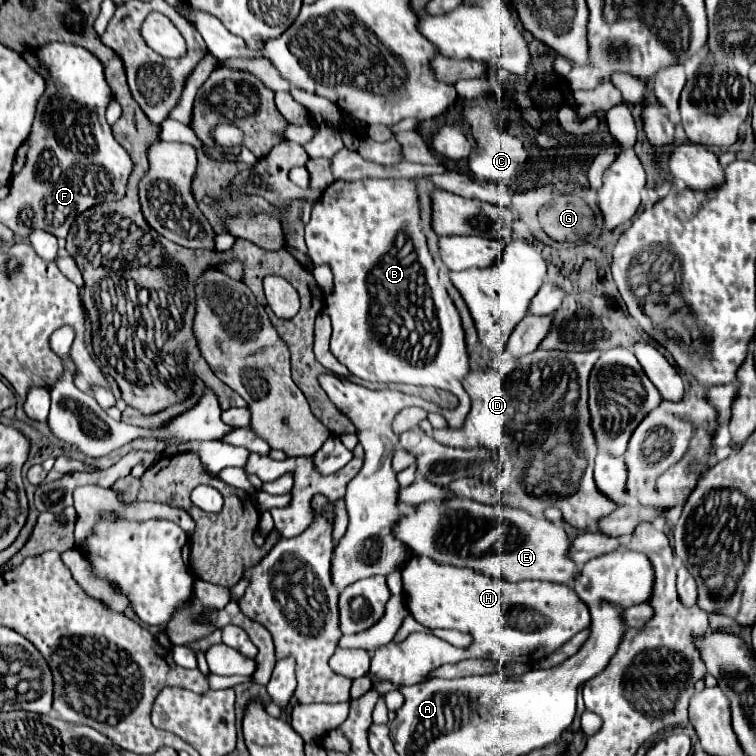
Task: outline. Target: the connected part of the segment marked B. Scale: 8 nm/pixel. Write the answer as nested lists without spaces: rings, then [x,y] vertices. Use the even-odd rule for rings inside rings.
[[[368,177],[368,179],[358,179],[352,183],[346,181],[334,181],[330,187],[324,189],[322,197],[314,203],[314,211],[312,211],[312,219],[304,229],[304,239],[306,239],[306,247],[310,253],[310,259],[314,265],[322,265],[328,263],[334,275],[334,291],[332,295],[328,295],[328,299],[324,301],[324,313],[330,317],[332,321],[332,337],[330,337],[330,351],[332,355],[336,355],[336,359],[340,363],[344,363],[352,375],[364,379],[364,381],[372,381],[372,383],[408,383],[408,385],[418,385],[418,387],[436,387],[436,389],[448,389],[458,397],[458,407],[454,409],[442,409],[438,405],[434,405],[434,411],[440,413],[450,427],[460,427],[466,413],[470,411],[470,399],[466,395],[466,391],[462,389],[462,379],[468,375],[470,365],[468,365],[468,351],[466,351],[466,341],[464,341],[464,329],[460,323],[460,315],[456,305],[452,303],[448,291],[444,289],[440,277],[438,277],[438,269],[434,259],[430,257],[430,251],[422,239],[424,231],[420,225],[420,205],[418,205],[418,187],[412,179],[376,179],[376,177]]]

